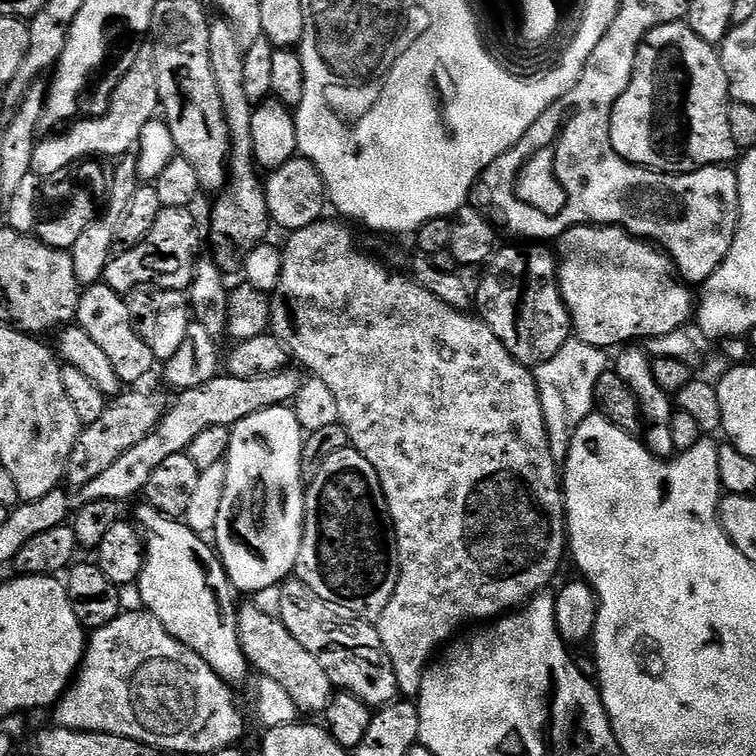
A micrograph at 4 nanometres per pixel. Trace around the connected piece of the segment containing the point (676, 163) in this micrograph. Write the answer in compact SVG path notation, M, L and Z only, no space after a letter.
M684 22L663 24L650 30L636 55L630 86L621 92L612 111L610 142L616 153L629 164L638 164L654 172L679 174L731 165L737 159L738 149L734 134L730 134L728 79L719 51L698 38L698 34Z

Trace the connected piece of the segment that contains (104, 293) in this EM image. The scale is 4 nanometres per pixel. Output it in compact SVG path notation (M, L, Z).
M103 282L90 284L81 291L75 323L82 330L86 330L86 334L94 338L94 343L102 349L106 358L110 358L110 366L114 366L114 374L118 374L121 385L139 385L136 383L146 379L151 374L152 367L157 367L156 355L136 333L127 299L110 285Z

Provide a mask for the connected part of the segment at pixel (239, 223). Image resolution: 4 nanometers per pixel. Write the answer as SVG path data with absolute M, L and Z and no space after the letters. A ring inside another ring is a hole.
M223 18L213 19L210 23L210 67L214 69L214 86L218 86L218 98L222 98L222 110L226 114L226 126L232 139L232 151L228 153L228 179L215 197L216 205L212 208L212 225L206 228L206 240L212 243L211 259L225 274L239 273L243 269L246 258L260 244L269 239L270 217L266 206L266 194L261 177L256 177L258 165L252 156L252 139L250 138L250 118L254 105L246 98L244 67L244 50L238 46L238 34Z

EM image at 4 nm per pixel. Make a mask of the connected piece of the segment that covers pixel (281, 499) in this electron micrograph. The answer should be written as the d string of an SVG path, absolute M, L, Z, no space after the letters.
M281 406L258 410L258 414L250 414L250 418L242 418L242 422L232 425L230 434L230 450L224 459L224 493L222 494L222 506L218 506L218 518L214 525L214 547L220 561L224 563L224 569L228 575L233 589L240 592L264 592L267 588L275 589L283 585L295 573L298 562L298 550L302 546L304 537L304 493L306 491L306 477L302 474L302 446L306 435L304 428L298 422L295 411L291 407Z

